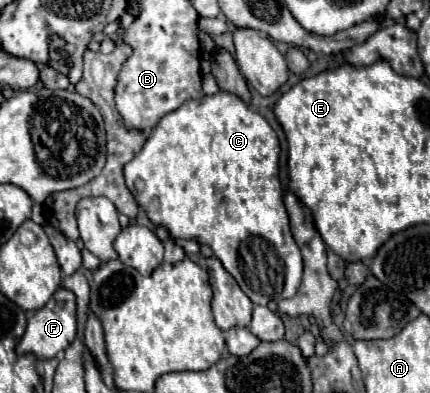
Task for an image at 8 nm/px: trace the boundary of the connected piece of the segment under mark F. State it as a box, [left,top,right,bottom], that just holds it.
[16,287,76,359]

